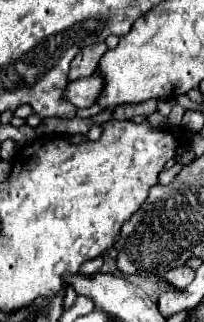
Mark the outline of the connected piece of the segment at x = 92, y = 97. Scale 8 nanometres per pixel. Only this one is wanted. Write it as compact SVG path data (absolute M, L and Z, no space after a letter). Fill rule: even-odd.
M98 70L90 76L90 78L80 78L74 80L66 86L66 100L70 104L74 104L76 108L90 108L92 104L96 104L98 94L102 94L102 74L98 74Z

